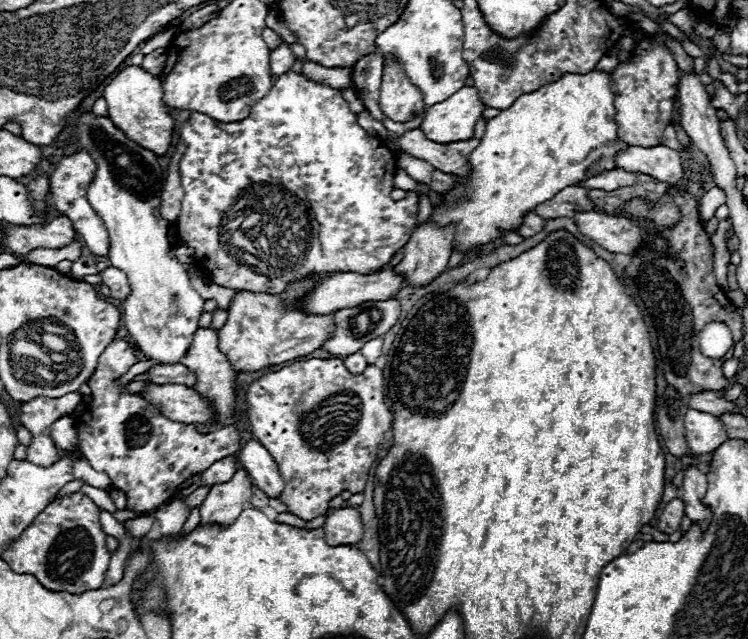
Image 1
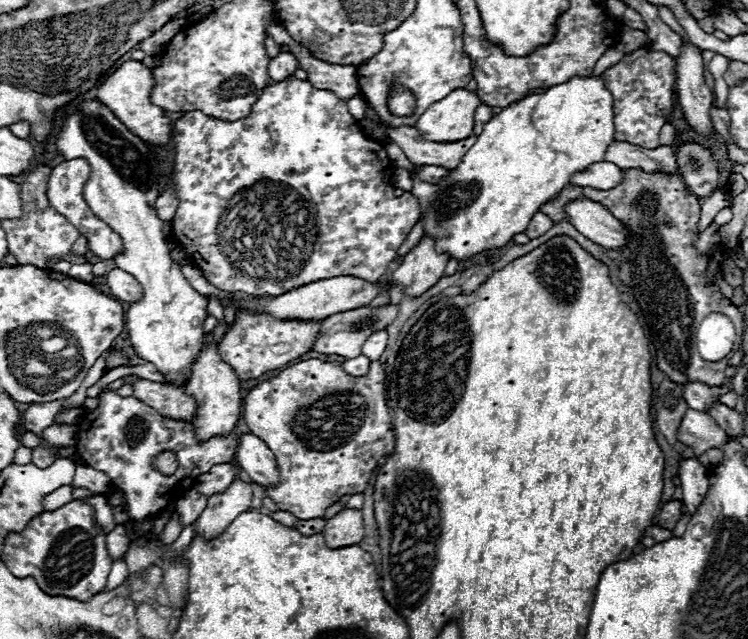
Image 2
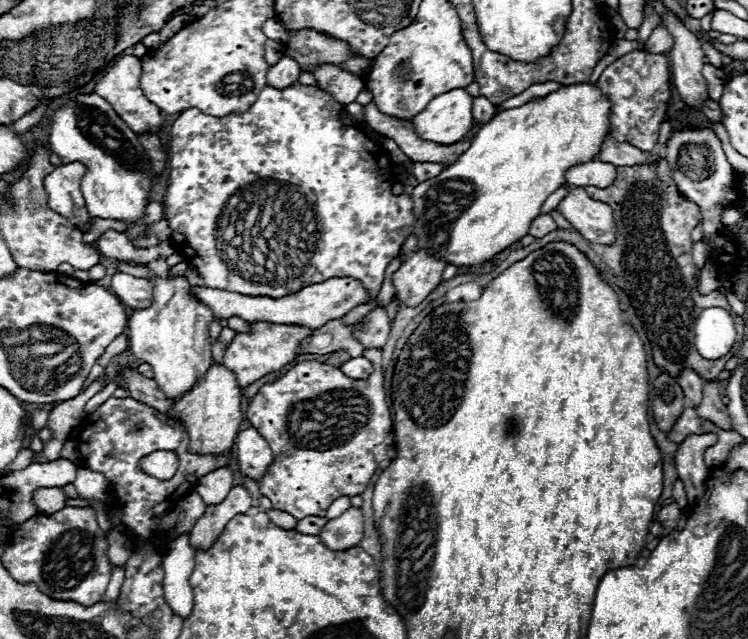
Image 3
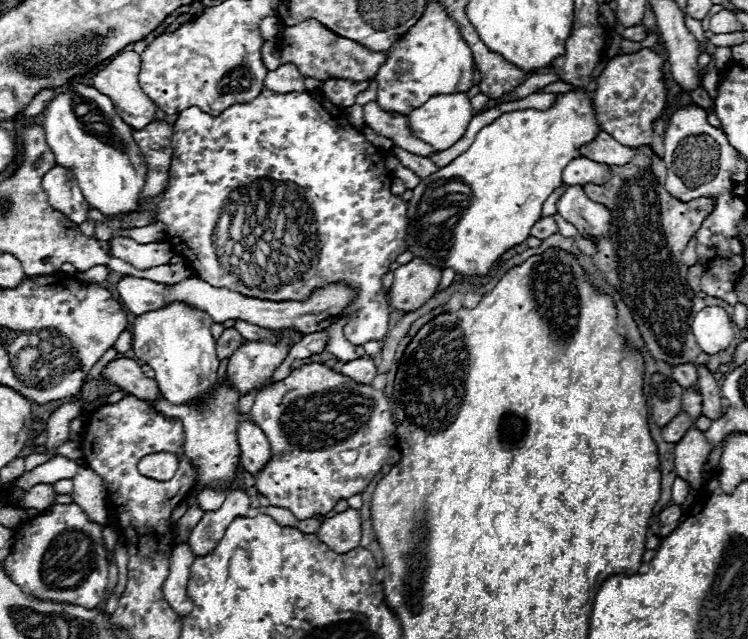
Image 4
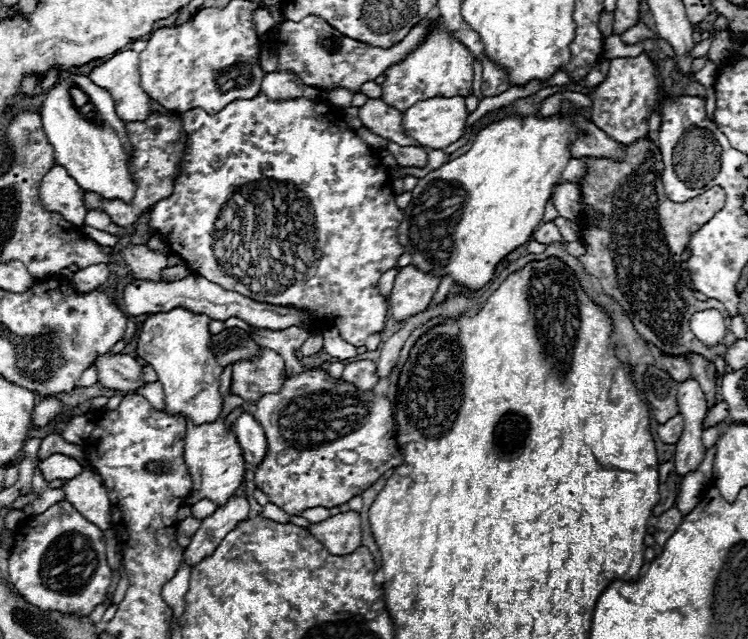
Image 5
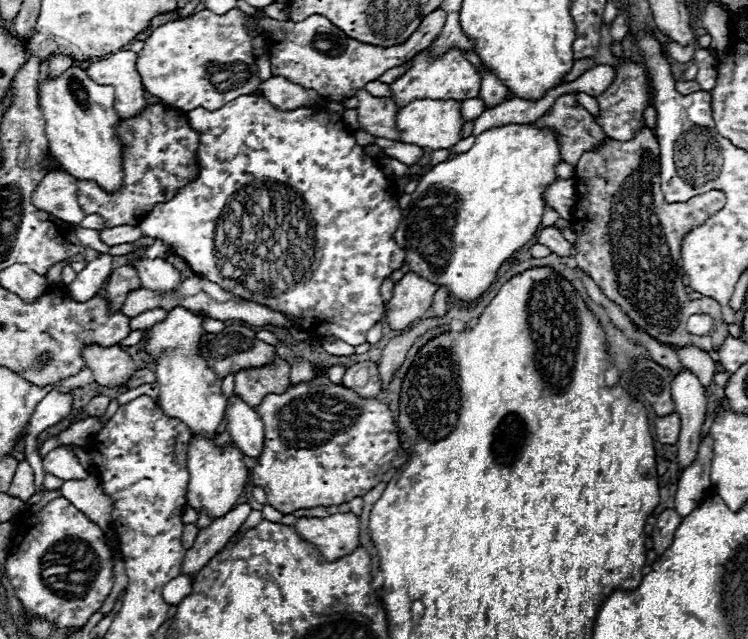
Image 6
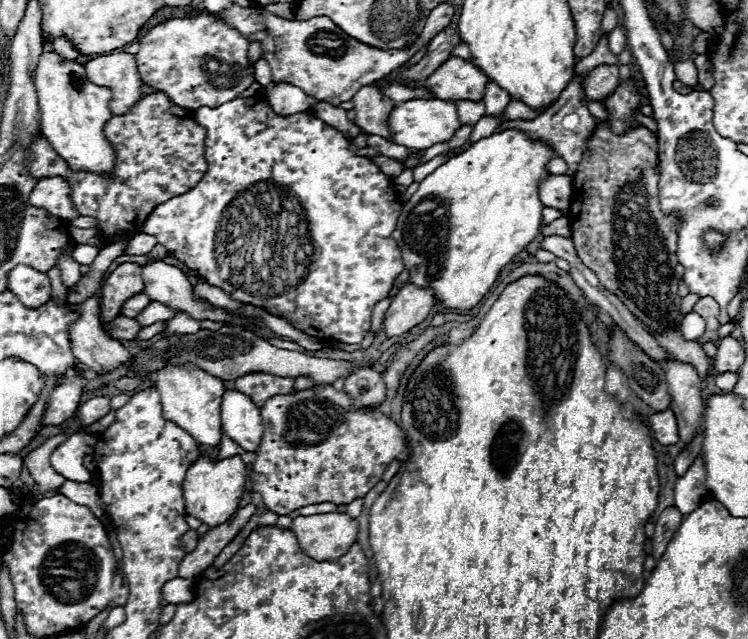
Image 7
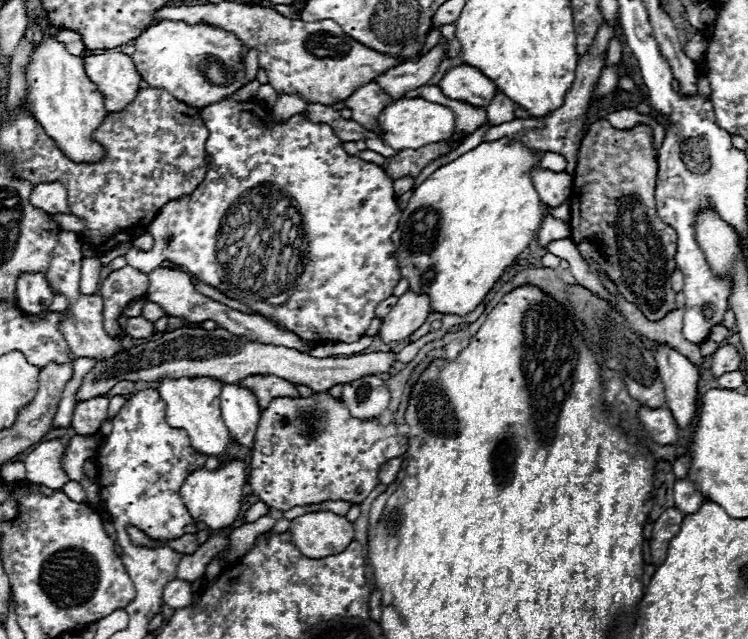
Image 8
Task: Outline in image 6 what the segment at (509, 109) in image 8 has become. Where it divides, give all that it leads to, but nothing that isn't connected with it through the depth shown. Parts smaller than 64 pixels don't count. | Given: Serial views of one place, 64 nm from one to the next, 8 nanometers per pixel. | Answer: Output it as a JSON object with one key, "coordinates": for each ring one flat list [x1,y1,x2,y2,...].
{"coordinates":[[486,70,482,74,482,82,480,82,480,98,486,104,500,104,506,96,508,88,498,80,496,74,492,74,490,70]]}

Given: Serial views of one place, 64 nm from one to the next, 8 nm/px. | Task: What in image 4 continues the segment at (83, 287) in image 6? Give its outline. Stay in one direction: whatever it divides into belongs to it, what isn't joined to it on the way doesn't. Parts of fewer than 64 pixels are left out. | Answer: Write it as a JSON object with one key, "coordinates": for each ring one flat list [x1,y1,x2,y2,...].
{"coordinates":[[94,266,94,268,88,268,84,274,76,274,76,278,82,282,82,284,100,284,108,278,108,268,106,266]]}

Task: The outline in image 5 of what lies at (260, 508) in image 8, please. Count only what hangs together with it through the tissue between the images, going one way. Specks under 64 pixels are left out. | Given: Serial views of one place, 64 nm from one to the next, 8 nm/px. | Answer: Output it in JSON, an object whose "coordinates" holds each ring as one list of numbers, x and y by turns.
{"coordinates":[[230,496,222,508,206,516,184,552,186,562,194,566,206,556,210,556,218,548,218,544,224,540,226,532,230,532,230,528,234,528,240,520,248,518,248,510,250,510,250,504,246,498]]}

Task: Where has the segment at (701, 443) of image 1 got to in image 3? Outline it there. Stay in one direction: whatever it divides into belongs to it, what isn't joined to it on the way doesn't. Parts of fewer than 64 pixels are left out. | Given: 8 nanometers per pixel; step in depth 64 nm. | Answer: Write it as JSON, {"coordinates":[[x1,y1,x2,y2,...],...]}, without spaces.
{"coordinates":[[686,408,686,412,682,412,682,416,678,418,678,422,676,422,674,428,670,430,668,440,680,444,680,442,684,442,690,434,698,434,698,436,700,436,700,434,706,434,706,432,702,430,702,422,704,422,704,418,700,418,694,408]]}

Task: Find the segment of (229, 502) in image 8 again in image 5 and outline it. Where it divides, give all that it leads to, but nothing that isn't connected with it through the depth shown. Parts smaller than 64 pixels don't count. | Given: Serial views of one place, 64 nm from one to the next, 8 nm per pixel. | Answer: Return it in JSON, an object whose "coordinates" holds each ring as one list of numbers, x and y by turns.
{"coordinates":[[222,414,218,420,198,426,190,418,186,418,186,428,188,432,184,444,184,460,194,480,188,502,194,504,200,498,210,498,222,506,236,492,244,478,244,458,234,434,234,426,228,424,226,416]]}

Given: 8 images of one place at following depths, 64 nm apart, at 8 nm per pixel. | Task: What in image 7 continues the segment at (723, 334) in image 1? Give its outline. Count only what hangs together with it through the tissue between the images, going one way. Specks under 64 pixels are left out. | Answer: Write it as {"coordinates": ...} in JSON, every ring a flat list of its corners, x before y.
{"coordinates":[[690,312,686,314,684,322,682,322,682,336,686,340,696,340,698,336,702,336,706,330,706,322,702,316,698,316,696,312]]}

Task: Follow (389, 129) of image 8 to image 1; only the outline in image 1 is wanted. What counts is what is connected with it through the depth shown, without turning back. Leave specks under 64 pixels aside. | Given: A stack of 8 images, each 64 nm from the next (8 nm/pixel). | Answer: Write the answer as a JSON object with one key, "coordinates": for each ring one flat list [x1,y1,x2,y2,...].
{"coordinates":[[462,86,450,98,426,110,420,130,426,134,426,138,440,144,470,140,474,138,474,126,484,108,486,106,478,98,476,88]]}

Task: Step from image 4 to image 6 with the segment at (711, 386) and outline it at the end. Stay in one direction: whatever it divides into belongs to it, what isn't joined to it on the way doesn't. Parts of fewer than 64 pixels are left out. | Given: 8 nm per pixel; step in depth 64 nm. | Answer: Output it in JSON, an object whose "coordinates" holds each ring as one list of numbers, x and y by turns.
{"coordinates":[[694,346,678,348,676,352,678,352,682,364,700,380,700,384,704,388,710,388,714,382,714,374,718,370,716,362,706,352,702,352,700,348,694,348]]}

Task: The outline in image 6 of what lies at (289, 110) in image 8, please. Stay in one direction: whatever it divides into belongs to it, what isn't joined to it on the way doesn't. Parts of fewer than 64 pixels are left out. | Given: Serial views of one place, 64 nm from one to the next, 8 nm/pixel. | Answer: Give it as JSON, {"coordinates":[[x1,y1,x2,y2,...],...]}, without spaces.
{"coordinates":[[272,76,260,86,262,96,270,100,276,108,290,110,298,106,314,106,320,102,320,94,314,90,306,90,300,84,290,82,284,76]]}

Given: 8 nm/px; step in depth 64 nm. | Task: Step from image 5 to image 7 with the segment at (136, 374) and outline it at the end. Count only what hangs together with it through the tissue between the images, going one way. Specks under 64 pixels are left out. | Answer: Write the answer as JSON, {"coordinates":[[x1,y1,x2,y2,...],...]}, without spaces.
{"coordinates":[[88,298,84,304,78,304,78,312,80,312,80,320,70,328,70,338,72,338,72,348,74,348,74,356,92,372,96,372,98,376,110,374,116,368,120,368,122,364,130,362,130,354,128,350,118,342,108,338,102,328,100,328,100,320,98,320,98,298]]}

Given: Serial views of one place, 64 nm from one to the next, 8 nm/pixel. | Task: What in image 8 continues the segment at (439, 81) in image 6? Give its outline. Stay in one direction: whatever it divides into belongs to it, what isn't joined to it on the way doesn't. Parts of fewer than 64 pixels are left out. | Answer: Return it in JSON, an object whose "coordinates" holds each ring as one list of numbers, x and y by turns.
{"coordinates":[[470,64,452,66,438,82,438,88,450,100,462,100,482,108,490,102,496,90,492,80]]}

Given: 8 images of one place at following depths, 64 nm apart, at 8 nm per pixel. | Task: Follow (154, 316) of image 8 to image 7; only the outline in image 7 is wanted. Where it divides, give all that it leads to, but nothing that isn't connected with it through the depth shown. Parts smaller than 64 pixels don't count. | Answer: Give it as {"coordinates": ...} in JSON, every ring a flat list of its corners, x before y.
{"coordinates":[[152,302,150,306,146,306,138,316,136,316,136,322,140,326,152,326,156,322,166,322,170,320,170,316,174,316,174,310,160,304,160,302]]}

